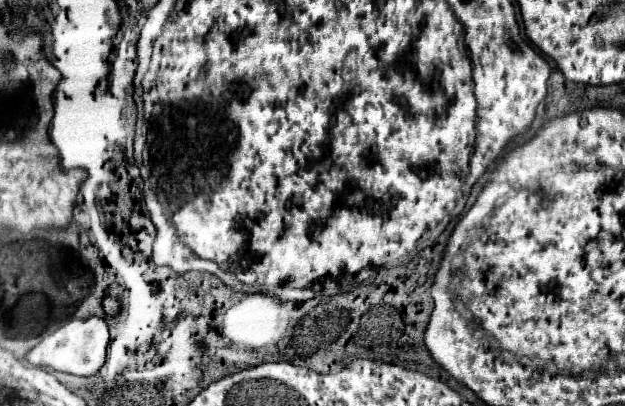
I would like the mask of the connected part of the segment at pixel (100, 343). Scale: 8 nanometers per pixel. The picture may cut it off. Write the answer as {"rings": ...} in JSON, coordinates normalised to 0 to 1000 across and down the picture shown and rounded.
{"rings":[[[163,781],[141,786],[112,786],[83,825],[77,825],[67,845],[61,845],[48,869],[45,889],[58,904],[80,904],[86,914],[102,914],[125,929],[147,929],[160,914],[170,889],[170,855],[176,840],[173,800]]]}

